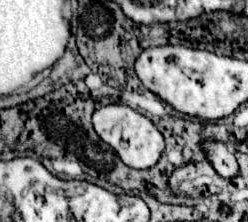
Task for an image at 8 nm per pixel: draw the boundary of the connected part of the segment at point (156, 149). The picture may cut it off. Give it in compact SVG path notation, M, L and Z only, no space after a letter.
M109 104L95 110L93 128L99 134L99 138L105 140L119 154L119 158L131 168L148 169L156 164L163 153L163 144L157 144L161 142L159 138L163 138L157 126L149 118L145 118L143 114L135 112L125 104Z

